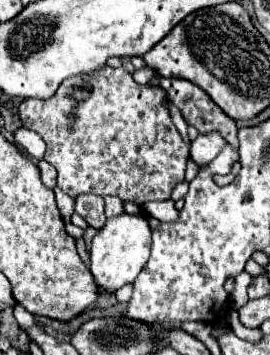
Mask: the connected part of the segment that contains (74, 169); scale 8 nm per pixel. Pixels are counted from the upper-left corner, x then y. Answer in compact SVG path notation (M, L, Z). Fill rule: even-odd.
M104 66L102 70L88 74L88 82L84 76L64 80L58 92L48 100L24 100L18 114L28 130L34 130L44 138L44 160L58 170L60 190L72 198L78 194L118 196L120 200L132 200L140 206L150 200L168 200L172 188L184 180L188 146L174 126L166 102L166 92L160 86L136 84L126 68Z

